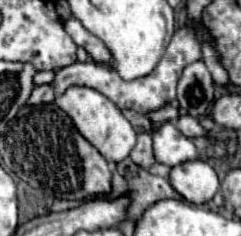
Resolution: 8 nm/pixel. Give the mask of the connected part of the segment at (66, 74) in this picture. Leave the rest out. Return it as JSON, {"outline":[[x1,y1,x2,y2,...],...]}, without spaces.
{"outline":[[181,28,173,34,173,40,171,40,169,48,165,50,165,56,159,60,157,68,149,76,125,82,125,80,121,80,121,76,117,76,117,72,113,68,105,68,103,64,89,60,89,62,73,62,73,64,57,70,51,86,55,90,55,96,61,96,69,86,87,86,87,88,101,92,109,100,113,100,121,110,131,108,137,112,149,112,149,110,161,108,163,104,167,104,169,100,175,98,175,86,177,86,177,80,179,80,183,68,195,60,201,60,201,42,193,30]]}

